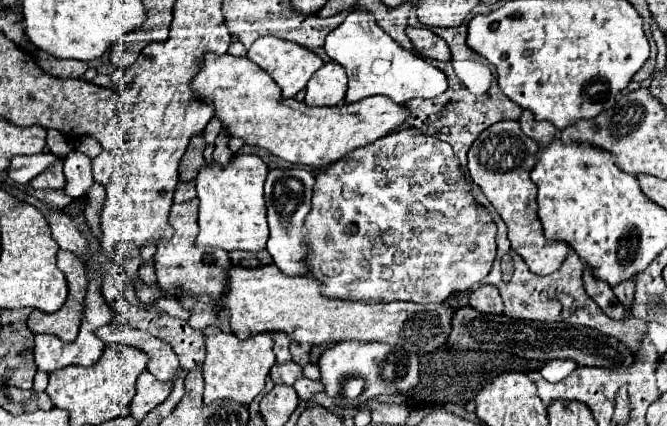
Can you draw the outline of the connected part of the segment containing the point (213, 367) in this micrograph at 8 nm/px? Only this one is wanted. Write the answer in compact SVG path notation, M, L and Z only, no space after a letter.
M208 326L204 330L206 338L206 360L202 366L204 372L204 404L214 400L234 400L240 404L250 404L262 390L270 368L274 366L274 340L272 334L250 336L248 340L238 340L234 334L222 332L216 326Z

